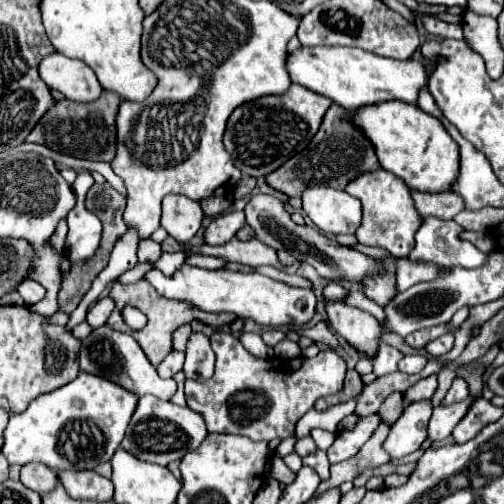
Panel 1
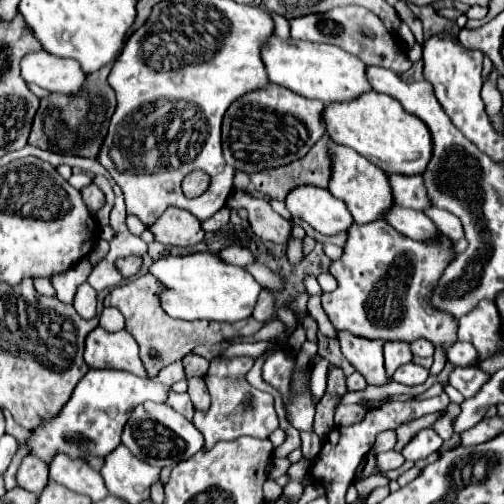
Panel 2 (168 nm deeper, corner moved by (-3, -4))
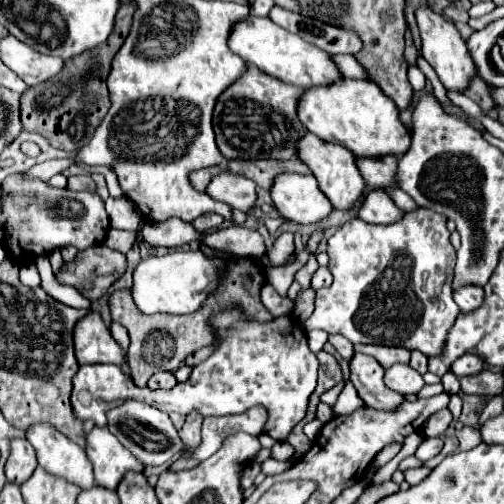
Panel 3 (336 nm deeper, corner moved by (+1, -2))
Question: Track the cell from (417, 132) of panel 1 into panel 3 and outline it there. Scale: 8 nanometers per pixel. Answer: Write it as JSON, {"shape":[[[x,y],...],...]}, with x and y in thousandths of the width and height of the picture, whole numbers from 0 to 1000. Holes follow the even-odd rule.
{"shape":[[[677,157],[653,173],[609,177],[593,196],[597,244],[641,280],[669,280],[704,312],[752,315],[764,308],[796,312],[815,292],[815,260],[792,232],[792,212],[736,161]]]}

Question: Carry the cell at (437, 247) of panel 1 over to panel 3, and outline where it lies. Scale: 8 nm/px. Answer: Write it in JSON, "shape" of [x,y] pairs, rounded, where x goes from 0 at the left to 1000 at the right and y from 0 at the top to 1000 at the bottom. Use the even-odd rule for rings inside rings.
{"shape":[[[736,379],[712,411],[708,431],[728,442],[768,446],[792,438],[792,431],[800,431],[800,419],[784,407],[784,399],[776,399],[776,391],[764,379]]]}

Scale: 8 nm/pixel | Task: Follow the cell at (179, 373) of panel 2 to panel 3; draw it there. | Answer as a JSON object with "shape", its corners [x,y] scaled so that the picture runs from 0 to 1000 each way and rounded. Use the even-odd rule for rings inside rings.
{"shape":[[[331,736],[308,740],[308,744],[296,752],[296,760],[292,760],[292,768],[300,768],[300,772],[339,772],[339,768],[347,768],[347,764],[351,764],[347,744],[343,744],[343,740],[331,740]]]}

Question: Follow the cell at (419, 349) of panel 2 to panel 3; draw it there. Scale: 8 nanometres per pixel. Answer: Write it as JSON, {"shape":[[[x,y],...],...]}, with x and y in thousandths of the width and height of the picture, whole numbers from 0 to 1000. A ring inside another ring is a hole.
{"shape":[[[827,692],[815,696],[815,720],[812,720],[819,732],[827,732],[835,744],[847,740],[847,708],[839,700],[831,700]]]}

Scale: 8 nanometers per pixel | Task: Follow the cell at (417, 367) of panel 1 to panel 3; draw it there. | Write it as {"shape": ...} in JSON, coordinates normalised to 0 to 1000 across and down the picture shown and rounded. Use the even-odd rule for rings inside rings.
{"shape":[[[788,720],[764,736],[764,764],[788,780],[831,780],[835,768],[843,764],[835,740],[815,732],[804,720]]]}

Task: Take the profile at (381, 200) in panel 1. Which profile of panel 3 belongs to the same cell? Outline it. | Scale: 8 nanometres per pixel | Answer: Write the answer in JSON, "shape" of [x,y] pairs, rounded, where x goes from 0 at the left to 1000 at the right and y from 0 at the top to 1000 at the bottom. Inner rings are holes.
{"shape":[[[609,264],[593,280],[589,296],[593,296],[593,315],[617,331],[625,355],[633,359],[633,375],[649,387],[649,395],[665,407],[665,415],[688,419],[720,391],[724,359],[712,343],[712,331],[704,331],[704,308],[692,296],[685,296],[681,288],[669,288],[669,284],[649,284],[641,276],[625,272],[621,264]]]}

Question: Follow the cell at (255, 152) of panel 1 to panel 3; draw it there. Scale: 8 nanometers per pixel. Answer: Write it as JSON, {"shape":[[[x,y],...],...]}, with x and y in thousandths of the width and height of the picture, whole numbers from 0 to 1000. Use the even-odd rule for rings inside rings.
{"shape":[[[490,133],[486,149],[446,177],[427,208],[423,256],[438,308],[458,315],[585,315],[589,284],[609,268],[589,232],[593,188],[601,177],[534,153],[530,145]]]}

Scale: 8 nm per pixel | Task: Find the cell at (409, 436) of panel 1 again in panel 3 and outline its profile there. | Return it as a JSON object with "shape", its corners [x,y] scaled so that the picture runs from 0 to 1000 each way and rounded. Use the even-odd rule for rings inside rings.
{"shape":[[[843,867],[835,875],[835,883],[827,887],[827,895],[823,895],[823,907],[843,919],[847,911],[863,907],[875,895],[875,887],[879,887],[879,871],[871,871],[871,867],[867,871],[851,871],[851,867]]]}

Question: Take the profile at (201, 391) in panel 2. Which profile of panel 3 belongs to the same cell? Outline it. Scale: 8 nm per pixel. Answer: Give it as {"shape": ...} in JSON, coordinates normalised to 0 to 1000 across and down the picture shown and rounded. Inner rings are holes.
{"shape":[[[375,819],[367,831],[367,843],[355,851],[359,871],[371,883],[371,895],[383,895],[399,875],[399,839],[403,831],[391,819]]]}

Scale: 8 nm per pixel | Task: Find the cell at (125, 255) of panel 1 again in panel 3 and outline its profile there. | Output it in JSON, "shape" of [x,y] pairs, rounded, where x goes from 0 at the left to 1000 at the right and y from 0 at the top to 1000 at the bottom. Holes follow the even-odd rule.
{"shape":[[[216,391],[208,399],[208,411],[212,411],[216,435],[220,435],[220,450],[272,462],[272,450],[276,450],[284,431],[280,431],[276,415],[252,391],[236,391],[236,395]]]}

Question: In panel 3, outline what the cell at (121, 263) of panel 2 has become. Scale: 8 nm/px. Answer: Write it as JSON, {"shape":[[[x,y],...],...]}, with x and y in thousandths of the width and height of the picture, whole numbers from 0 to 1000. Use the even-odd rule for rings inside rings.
{"shape":[[[208,486],[157,498],[141,522],[109,546],[121,562],[153,569],[181,597],[196,593],[252,538],[252,510]]]}

